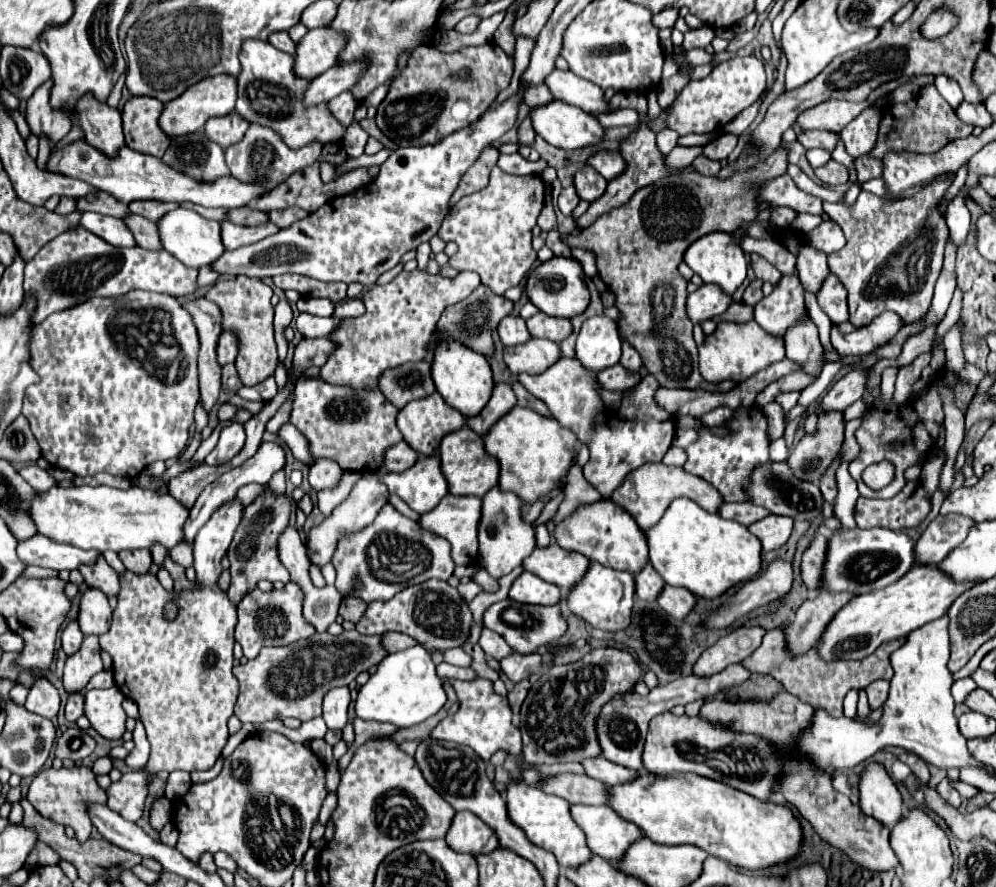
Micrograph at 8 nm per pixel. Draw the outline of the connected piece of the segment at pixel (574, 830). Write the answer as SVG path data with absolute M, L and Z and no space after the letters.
M513 781L505 789L505 801L507 801L509 821L513 821L513 825L523 829L523 833L533 845L551 851L561 867L579 867L591 859L591 849L587 847L585 833L571 819L569 803L565 799L543 793L541 789L531 787L523 781L517 781L517 783Z

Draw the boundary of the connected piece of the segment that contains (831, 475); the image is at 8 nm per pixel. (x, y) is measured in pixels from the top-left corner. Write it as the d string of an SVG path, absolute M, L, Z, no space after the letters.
M837 457L835 463L829 467L829 471L821 477L821 483L819 483L819 489L821 489L823 497L825 497L825 501L831 503L831 505L833 505L833 501L835 501L835 497L837 497L837 481L835 481L835 465L837 465L837 463L839 463L839 457Z

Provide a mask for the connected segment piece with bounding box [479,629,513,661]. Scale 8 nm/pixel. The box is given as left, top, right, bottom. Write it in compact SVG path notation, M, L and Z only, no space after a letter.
M483 629L483 633L481 633L481 639L479 639L479 645L481 645L481 649L489 655L489 657L493 657L493 659L501 659L501 657L507 657L513 649L503 641L503 639L491 639L491 631L489 629Z

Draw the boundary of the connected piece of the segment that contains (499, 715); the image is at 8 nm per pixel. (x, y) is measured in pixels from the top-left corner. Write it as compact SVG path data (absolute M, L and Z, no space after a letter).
M475 679L471 683L465 683L465 681L451 681L451 683L457 691L461 707L455 715L445 717L431 731L431 737L469 745L483 761L489 761L491 755L499 749L507 751L509 755L519 755L522 752L521 732L511 723L511 707L509 707L507 697L495 695L493 683L486 679Z

